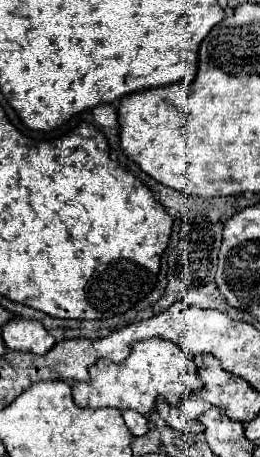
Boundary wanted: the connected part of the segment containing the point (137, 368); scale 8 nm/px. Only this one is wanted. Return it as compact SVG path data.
M165 339L135 343L131 355L121 365L99 360L90 369L93 371L89 383L73 383L73 401L79 407L115 407L121 411L135 409L143 415L149 415L155 407L157 397L163 397L171 405L179 405L181 397L203 387L203 381L197 377L193 355L185 349L179 349L179 345L173 341Z

